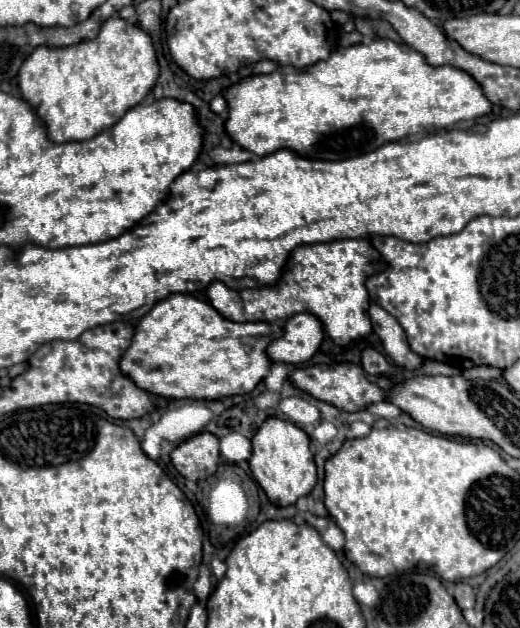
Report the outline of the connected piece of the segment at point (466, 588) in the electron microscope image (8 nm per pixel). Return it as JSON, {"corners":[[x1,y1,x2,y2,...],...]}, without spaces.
{"corners":[[458,582,458,584,456,584,456,590,454,590,454,598,456,598,456,602,458,602,458,606,460,606,462,610,474,608,476,594,474,594,474,590,472,590,470,584,466,584,466,582]]}

